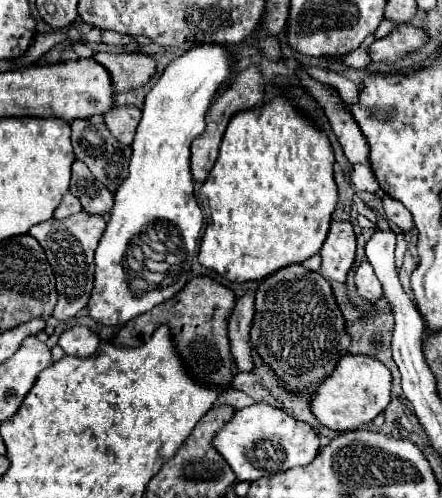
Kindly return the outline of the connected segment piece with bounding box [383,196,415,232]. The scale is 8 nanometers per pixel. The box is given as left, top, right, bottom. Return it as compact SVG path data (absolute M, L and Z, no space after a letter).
M385 196L385 198L383 198L383 206L385 206L385 214L389 216L389 220L391 220L401 232L411 232L411 230L415 228L413 218L411 218L411 212L405 210L405 206L399 204L395 198Z

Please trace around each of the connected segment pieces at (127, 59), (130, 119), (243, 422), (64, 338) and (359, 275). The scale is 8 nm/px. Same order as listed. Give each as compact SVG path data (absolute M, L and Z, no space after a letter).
M97 52L93 56L103 64L113 80L115 92L127 92L145 86L157 72L157 62L147 54L127 52Z
M121 106L121 108L111 108L105 114L105 124L109 132L123 144L131 144L137 124L141 120L141 110L135 106Z
M265 402L237 410L219 430L219 434L215 434L211 444L237 474L237 480L251 482L295 466L307 466L319 452L319 436L307 422L295 420L293 416Z
M73 326L73 328L69 328L61 334L59 346L69 356L89 358L99 348L99 336L95 332L91 332L89 328L85 328L85 326Z
M361 262L357 272L355 272L355 286L359 296L363 296L369 302L377 302L383 296L383 288L381 282L377 280L373 268L369 262Z

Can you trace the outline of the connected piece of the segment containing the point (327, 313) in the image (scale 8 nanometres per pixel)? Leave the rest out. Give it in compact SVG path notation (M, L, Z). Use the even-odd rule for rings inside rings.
M293 264L259 282L251 346L289 390L315 388L315 384L333 372L337 360L347 352L349 342L345 320L331 294L331 286L319 272L309 272L301 264Z

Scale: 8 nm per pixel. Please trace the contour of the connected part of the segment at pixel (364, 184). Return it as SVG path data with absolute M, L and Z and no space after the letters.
M349 164L349 174L351 174L351 182L355 184L357 190L375 193L375 190L380 188L373 170L367 164Z

